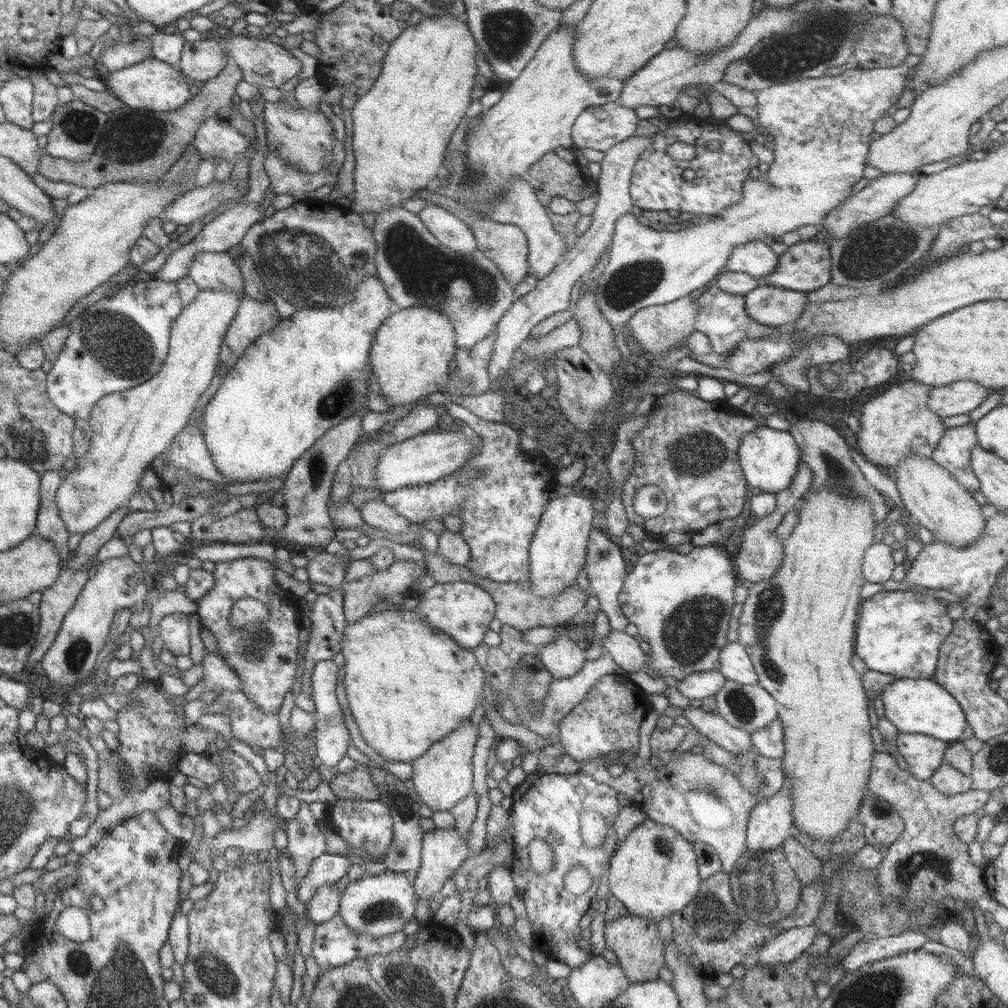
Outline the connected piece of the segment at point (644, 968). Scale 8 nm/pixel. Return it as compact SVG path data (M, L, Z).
M628 914L607 922L603 929L603 938L604 948L615 954L616 964L621 966L621 970L630 984L658 979L659 968L665 966L665 960L663 960L664 944L655 922Z

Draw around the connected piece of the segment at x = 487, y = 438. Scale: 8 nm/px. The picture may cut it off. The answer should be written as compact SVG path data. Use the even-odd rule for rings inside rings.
M451 402L445 405L445 412L447 412L447 416L451 416L451 418L455 418L455 420L461 420L461 422L465 424L465 428L468 427L472 430L472 432L476 432L477 436L481 436L481 438L483 438L483 443L481 443L479 454L473 455L473 458L469 459L469 461L465 461L465 464L463 464L461 468L453 471L447 476L444 476L442 479L439 478L439 480L435 480L431 482L431 484L414 487L401 487L399 489L396 489L395 491L391 490L390 492L382 493L380 501L382 501L386 506L389 506L389 508L393 509L396 514L399 514L399 516L405 518L409 523L420 524L433 519L442 519L445 516L457 516L459 519L461 519L461 531L459 532L459 534L469 550L469 559L467 564L465 564L465 568L466 570L468 570L466 566L468 565L469 569L471 569L471 571L469 571L471 575L497 583L524 581L527 579L529 569L528 547L531 543L531 538L533 537L533 532L535 531L540 515L545 509L547 502L551 500L549 496L549 488L551 488L551 486L555 483L554 478L556 469L549 465L548 460L544 456L537 457L528 455L525 452L521 453L521 450L519 450L519 434L517 433L517 431L513 431L507 425L504 425L503 423L494 423L487 422L487 420L481 420L480 418L477 418L475 414L471 414L471 412L469 412L466 408L463 408L458 404ZM457 505L461 505L459 514L454 513L450 515L451 511L457 508Z

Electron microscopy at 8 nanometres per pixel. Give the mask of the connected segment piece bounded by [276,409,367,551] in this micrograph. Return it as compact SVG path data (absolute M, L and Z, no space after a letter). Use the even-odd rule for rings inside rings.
M361 410L343 422L339 422L319 438L299 458L295 459L289 471L286 472L277 486L277 492L283 495L284 512L286 522L278 533L279 538L289 544L293 550L300 551L311 545L325 547L334 538L334 528L330 522L327 508L328 497L332 489L332 478L337 465L357 442L361 440L361 417L365 416L366 410Z

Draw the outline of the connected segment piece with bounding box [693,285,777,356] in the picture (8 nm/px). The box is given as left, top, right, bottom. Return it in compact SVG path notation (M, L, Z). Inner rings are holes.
M711 285L707 290L703 290L702 293L697 298L699 311L697 311L697 317L693 319L693 328L707 337L711 351L721 356L729 355L729 351L733 351L733 347L739 345L739 342L745 339L761 339L761 337L765 337L769 333L777 333L776 327L763 326L763 324L751 320L745 314L742 306L743 295L727 294L725 291L719 290L715 285Z

